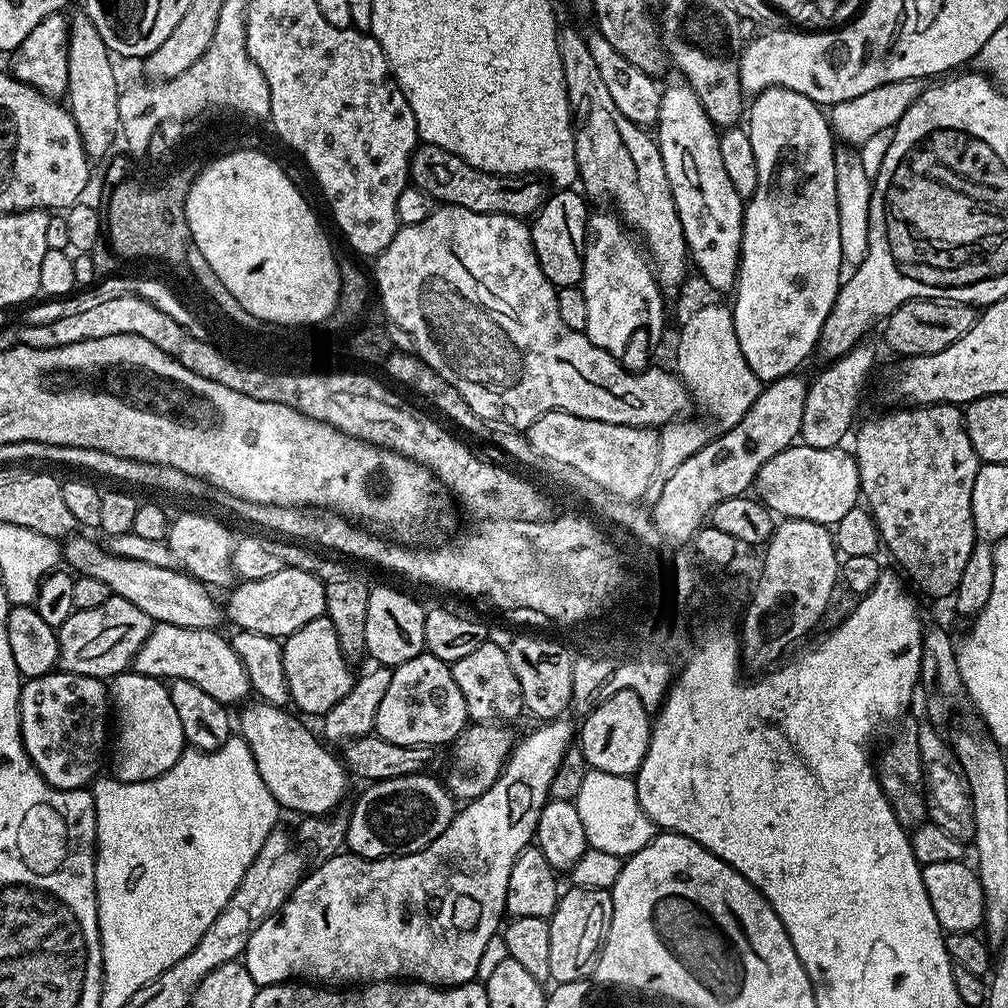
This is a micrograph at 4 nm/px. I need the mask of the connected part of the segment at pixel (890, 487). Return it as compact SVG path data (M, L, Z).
M957 405L900 406L895 410L897 412L872 416L861 428L859 425L855 429L854 455L862 500L872 513L886 552L888 548L889 554L904 567L903 575L909 581L912 579L928 596L951 597L978 542L972 517L972 495L974 478L982 461L970 442L964 413Z

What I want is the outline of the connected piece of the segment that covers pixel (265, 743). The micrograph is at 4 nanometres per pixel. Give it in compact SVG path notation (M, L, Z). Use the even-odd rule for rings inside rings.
M248 702L239 709L239 735L250 746L258 774L266 782L266 790L275 798L281 809L300 812L304 816L322 816L331 813L341 803L348 788L349 773L341 757L323 748L321 737L303 724L299 715L291 716L288 710L263 702Z

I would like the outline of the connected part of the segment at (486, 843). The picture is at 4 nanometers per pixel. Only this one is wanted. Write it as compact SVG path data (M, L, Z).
M568 718L549 720L536 727L540 728L534 729L521 744L519 741L513 747L499 778L494 782L494 786L490 786L490 790L486 790L486 794L467 801L457 811L456 816L450 822L450 826L446 826L443 834L434 838L434 842L430 842L430 846L426 846L414 854L386 856L382 860L363 860L361 856L341 854L317 863L316 869L305 875L300 885L289 896L288 901L274 915L266 918L266 922L262 922L262 926L258 926L258 930L254 930L254 934L250 934L250 942L244 951L242 963L246 966L246 970L250 970L250 978L254 978L257 986L283 984L285 982L319 982L324 986L363 986L377 980L393 978L407 978L412 982L433 986L473 983L476 980L478 962L482 959L482 950L486 950L486 942L490 942L490 938L497 935L502 924L500 916L505 915L506 882L510 882L510 870L514 870L514 858L518 858L518 854L522 854L522 850L533 843L538 818L550 799L551 783L554 782L554 778L563 764L564 756L574 744L574 724L572 728Z

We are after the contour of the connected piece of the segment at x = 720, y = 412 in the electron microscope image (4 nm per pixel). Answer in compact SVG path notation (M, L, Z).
M704 304L680 328L680 341L676 344L675 371L687 386L691 399L708 416L713 416L721 425L721 429L733 428L754 406L762 387L762 381L746 366L746 358L742 354L742 346L738 346L738 334L734 330L732 309L725 304Z

